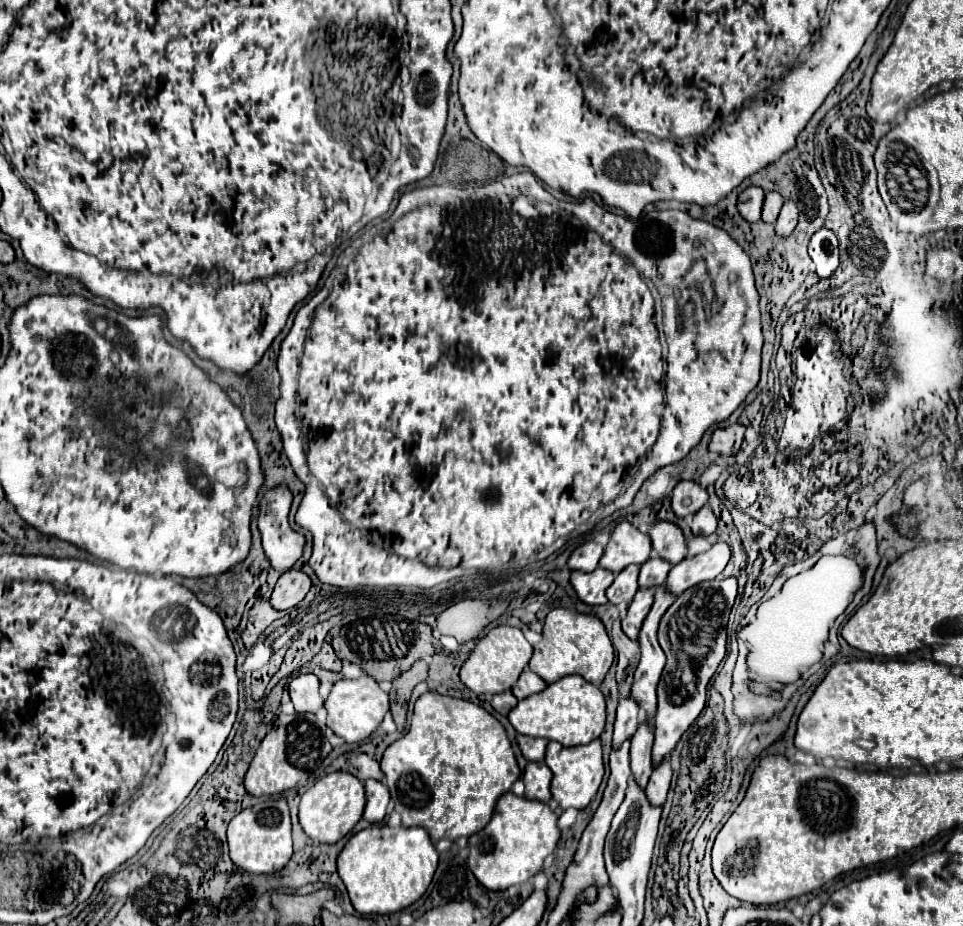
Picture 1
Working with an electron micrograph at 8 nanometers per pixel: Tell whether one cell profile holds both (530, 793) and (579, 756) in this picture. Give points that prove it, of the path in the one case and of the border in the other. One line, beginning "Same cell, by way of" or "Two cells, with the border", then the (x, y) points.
Two cells, with the border (544, 760), (544, 762), (549, 766), (549, 769), (551, 769), (553, 774), (553, 778), (550, 784), (553, 803)

